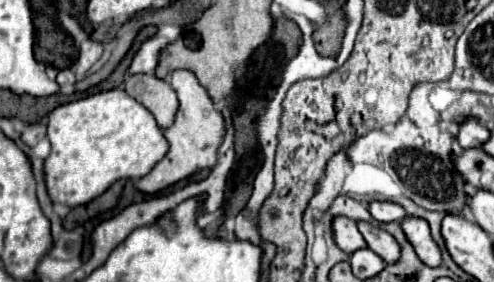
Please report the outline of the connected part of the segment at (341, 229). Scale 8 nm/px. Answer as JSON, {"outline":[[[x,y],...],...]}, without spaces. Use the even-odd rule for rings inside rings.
{"outline":[[[338,217],[338,221],[334,221],[334,239],[338,247],[348,255],[366,247],[366,241],[358,231],[356,221],[350,221],[348,217]]]}

